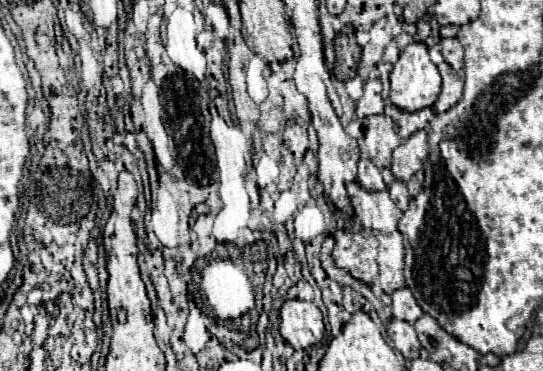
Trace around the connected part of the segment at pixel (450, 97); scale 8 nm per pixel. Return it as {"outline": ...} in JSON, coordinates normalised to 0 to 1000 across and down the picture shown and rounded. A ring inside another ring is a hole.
{"outline":[[[810,170],[807,186],[814,202],[814,245],[799,278],[799,294],[803,294],[803,305],[818,305],[821,294],[829,294],[832,283],[840,283],[847,272],[855,213],[825,170]]]}

